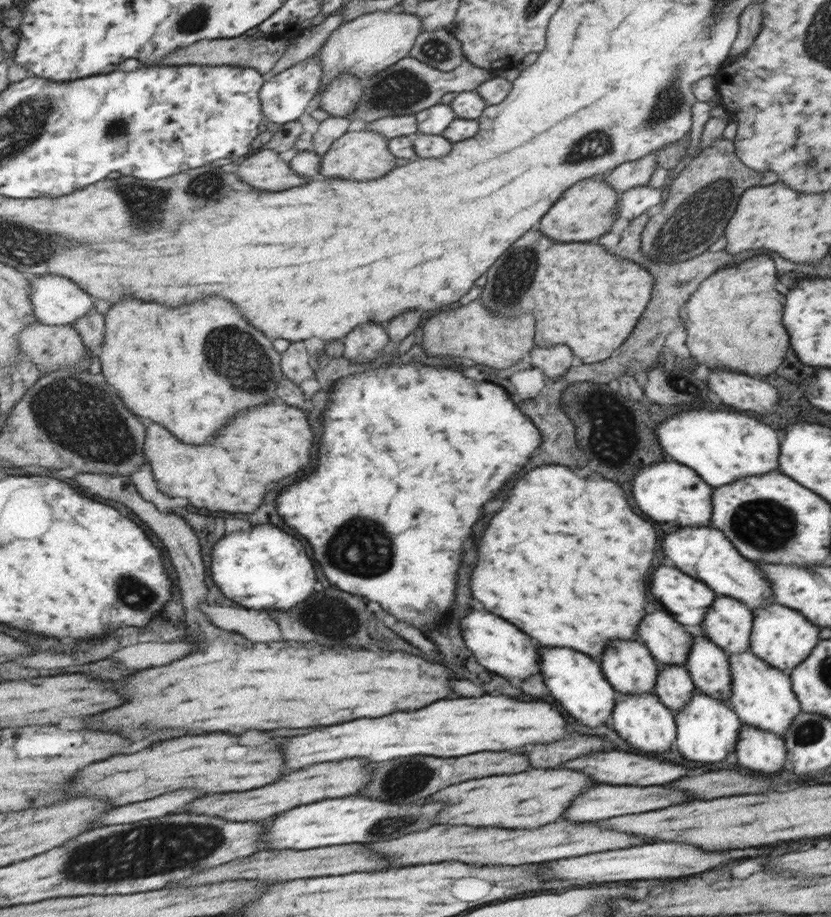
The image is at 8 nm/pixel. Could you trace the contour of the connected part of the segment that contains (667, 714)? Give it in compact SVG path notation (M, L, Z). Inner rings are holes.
M653 692L622 694L610 720L610 727L620 734L620 738L644 754L662 754L677 740L674 714Z

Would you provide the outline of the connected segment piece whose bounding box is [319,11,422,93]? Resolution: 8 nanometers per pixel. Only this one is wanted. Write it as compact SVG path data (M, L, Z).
M378 11L348 21L335 30L326 46L319 51L319 58L324 67L320 93L325 92L329 84L345 72L366 81L377 72L382 72L385 68L398 63L400 59L410 56L422 32L421 26L420 17L411 13L398 14L394 11Z

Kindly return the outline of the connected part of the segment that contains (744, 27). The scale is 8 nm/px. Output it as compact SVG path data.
M762 3L750 5L742 15L739 16L739 29L737 38L732 48L729 50L729 56L724 60L724 64L730 64L735 61L742 52L748 50L761 29Z

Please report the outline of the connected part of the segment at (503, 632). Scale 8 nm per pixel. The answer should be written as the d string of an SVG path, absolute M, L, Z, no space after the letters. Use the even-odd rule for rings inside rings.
M470 612L462 619L462 632L466 646L472 648L476 660L490 672L496 672L504 678L520 678L520 680L541 672L542 658L538 654L538 644L504 618L498 618L490 612Z

